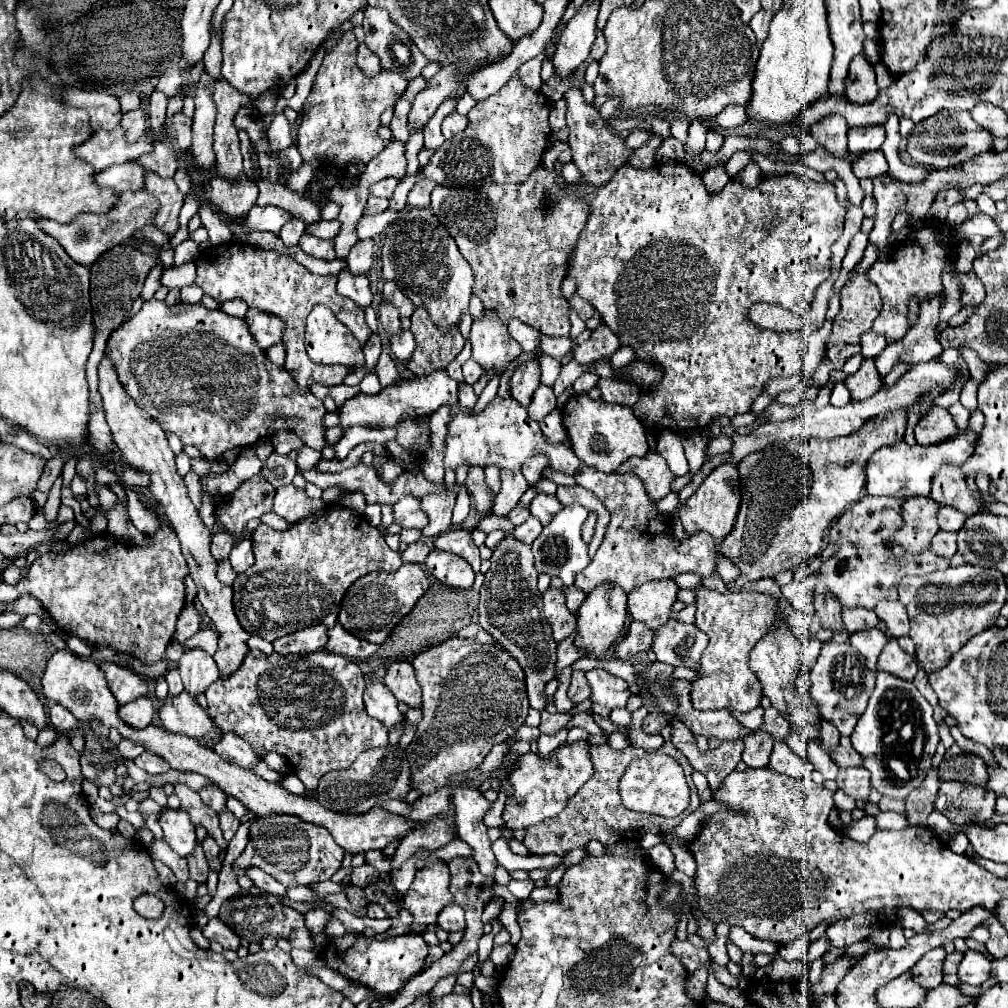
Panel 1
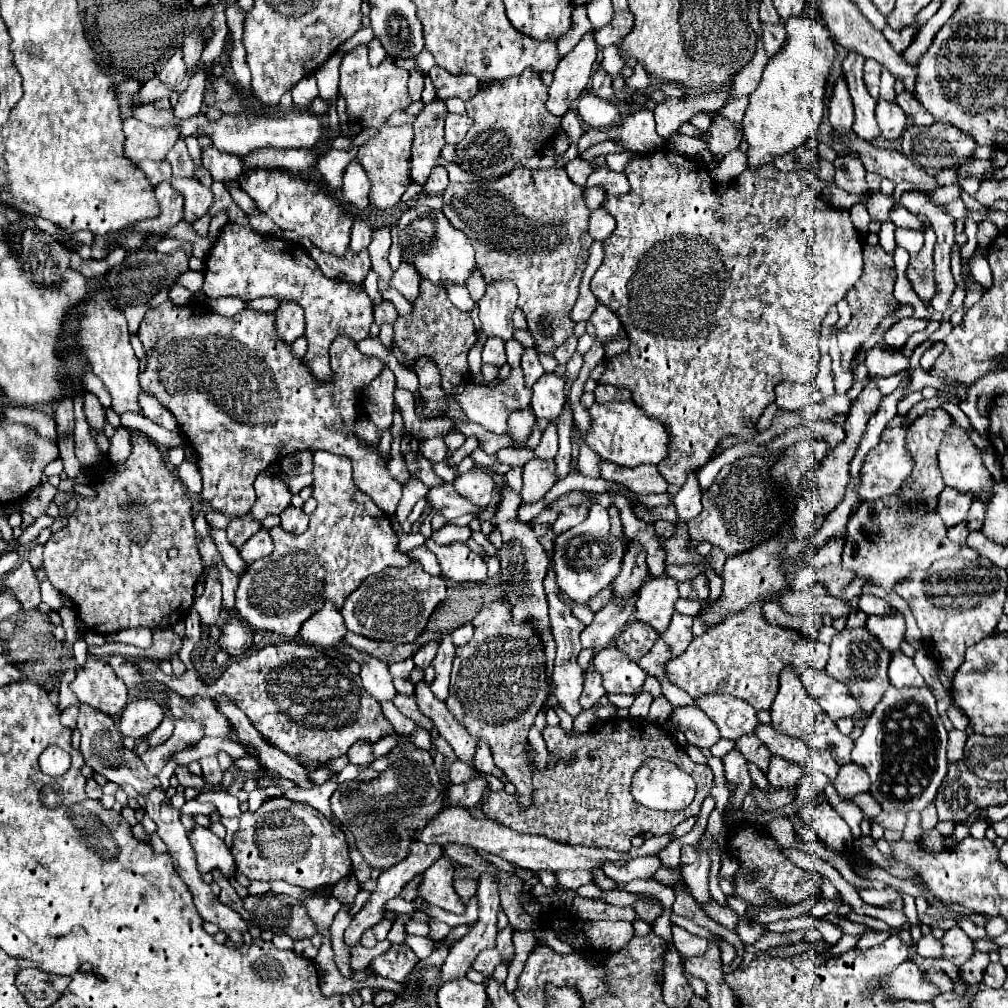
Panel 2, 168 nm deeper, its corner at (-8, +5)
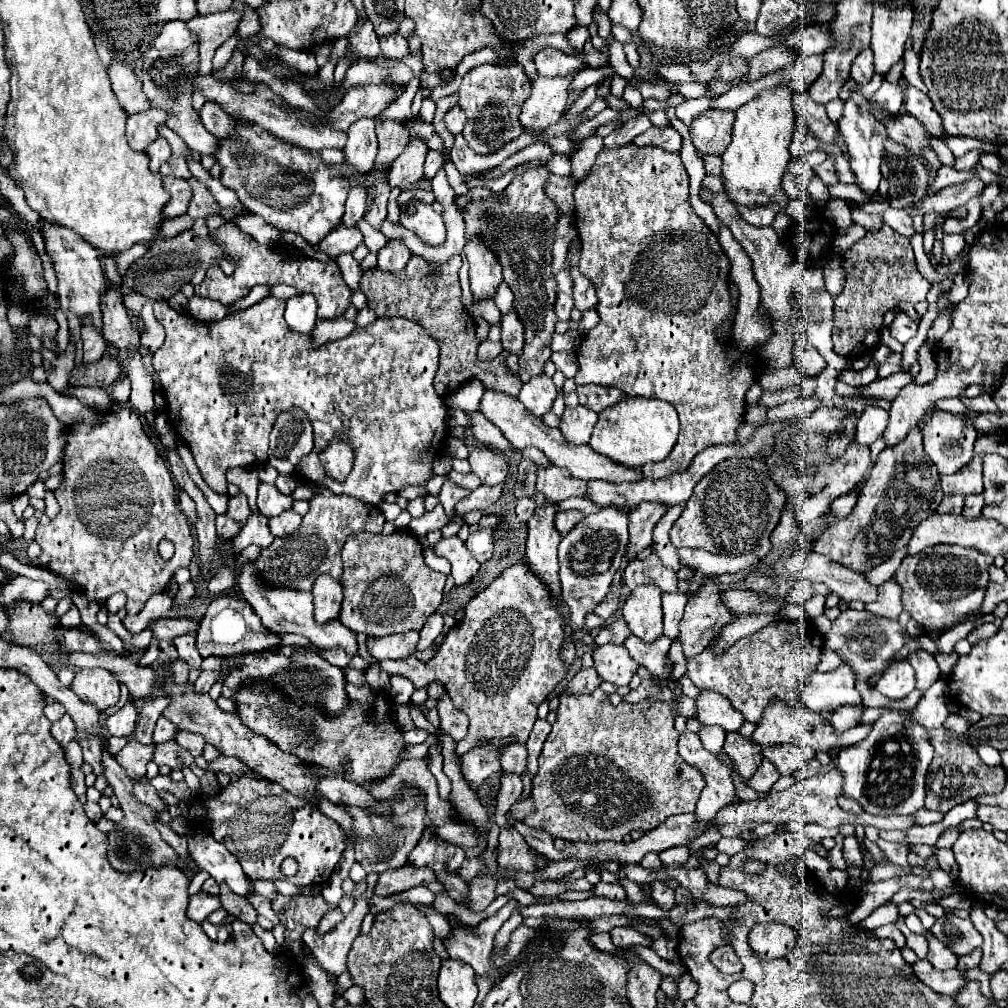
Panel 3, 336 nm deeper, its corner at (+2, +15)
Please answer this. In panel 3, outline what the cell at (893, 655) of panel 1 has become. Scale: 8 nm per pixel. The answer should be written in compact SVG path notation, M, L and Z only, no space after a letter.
M907 661L891 663L879 679L877 691L889 701L901 701L915 689L915 669Z

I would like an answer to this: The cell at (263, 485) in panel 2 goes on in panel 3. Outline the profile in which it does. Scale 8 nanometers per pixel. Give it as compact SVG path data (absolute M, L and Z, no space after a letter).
M260 483L257 506L262 514L273 517L291 509L293 507L293 497L281 494L274 485Z

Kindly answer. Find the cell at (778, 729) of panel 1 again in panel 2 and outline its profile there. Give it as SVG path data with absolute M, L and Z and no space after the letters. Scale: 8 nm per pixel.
M759 723L753 733L769 747L773 755L781 755L795 763L805 763L811 757L811 749L803 739L797 739L787 733L779 733L773 729L771 723L765 723L765 725Z

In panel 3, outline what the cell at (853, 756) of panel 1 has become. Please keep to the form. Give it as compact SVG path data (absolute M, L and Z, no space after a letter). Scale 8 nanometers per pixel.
M771 701L771 705L767 707L767 713L763 715L763 721L761 725L757 725L757 729L753 731L751 735L751 741L757 743L761 749L767 749L767 747L775 747L775 745L799 745L803 747L803 741L807 741L809 747L813 747L815 751L825 751L829 753L829 749L835 745L835 743L841 743L841 745L855 745L859 741L863 741L869 731L873 729L873 723L865 723L865 725L859 725L855 729L849 729L847 733L843 735L837 735L829 723L823 723L823 719L819 717L819 713L813 713L813 711L793 711L787 703L781 703L781 701Z

